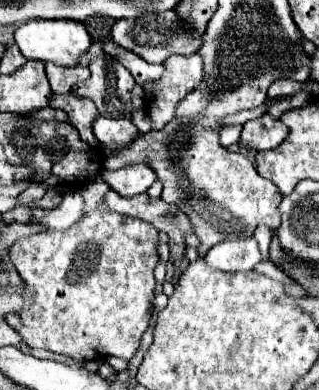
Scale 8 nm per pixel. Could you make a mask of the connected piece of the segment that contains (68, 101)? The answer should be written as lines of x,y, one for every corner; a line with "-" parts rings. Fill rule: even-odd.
52,95
50,99
50,107
58,107
62,111
68,113
70,123
78,129
80,139
88,145
92,145
94,149
100,145
98,139
92,133
92,121
98,117
98,109
90,99
78,97
78,95

